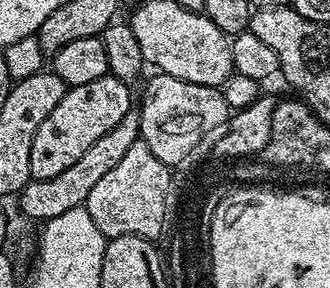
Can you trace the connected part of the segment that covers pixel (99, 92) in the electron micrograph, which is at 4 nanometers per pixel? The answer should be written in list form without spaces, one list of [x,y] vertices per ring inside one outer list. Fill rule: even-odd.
[[[111,73],[89,83],[69,86],[62,101],[50,109],[50,117],[46,117],[46,121],[42,121],[34,133],[34,145],[30,149],[32,179],[39,181],[54,178],[74,165],[74,161],[78,161],[78,157],[82,157],[82,153],[86,153],[90,145],[98,141],[98,137],[110,133],[110,129],[114,129],[114,125],[118,125],[118,121],[122,121],[122,117],[126,117],[133,106],[128,89],[130,87],[127,82],[117,79]]]

